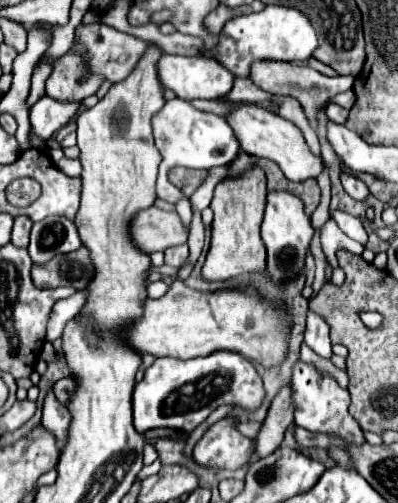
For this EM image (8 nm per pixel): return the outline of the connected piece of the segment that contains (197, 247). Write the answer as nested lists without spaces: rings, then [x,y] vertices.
[[[193,214],[193,220],[191,220],[191,232],[189,232],[189,258],[183,266],[189,266],[189,264],[195,264],[201,250],[203,250],[203,238],[205,238],[205,230],[203,230],[203,224],[201,224],[201,214]]]

